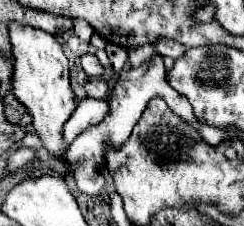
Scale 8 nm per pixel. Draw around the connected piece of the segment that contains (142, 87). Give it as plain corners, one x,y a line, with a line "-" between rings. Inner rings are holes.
157,54
153,60
145,62
139,68
129,68
123,70
119,80
115,82
111,94
109,94
109,114
99,122
99,126
89,126
89,130
81,132
73,144
69,146
69,162
71,162
71,170
77,182
77,188
93,198
99,198
103,194
103,184
105,184
105,176
103,170
107,166
107,152
109,150
119,150
125,140
129,138
135,122
139,120
141,112
145,110
147,102
155,96
161,96
163,100
167,100
169,108
181,116
187,124
193,124
195,128
199,128
197,118
193,114
193,108
189,106
189,102
185,102
185,98
181,98
181,94
177,94
177,90
173,90
167,82
165,82
165,66
163,66
163,58
-
79,152
81,152
81,161
79,161

